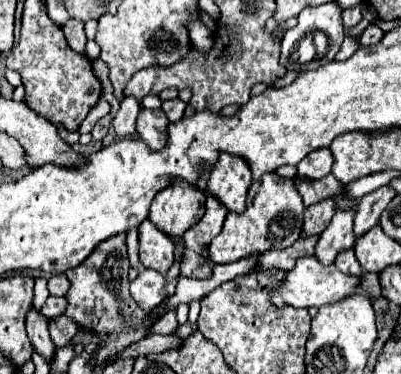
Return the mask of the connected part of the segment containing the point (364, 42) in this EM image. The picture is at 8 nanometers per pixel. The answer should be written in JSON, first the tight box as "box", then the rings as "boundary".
{"box":[354,25,384,47],"boundary":[[[370,25],[368,29],[364,29],[364,33],[362,33],[362,35],[356,35],[354,39],[358,41],[358,45],[360,45],[360,47],[370,47],[370,45],[376,45],[376,43],[382,39],[382,35],[384,35],[384,31],[382,31],[380,27]]]}

